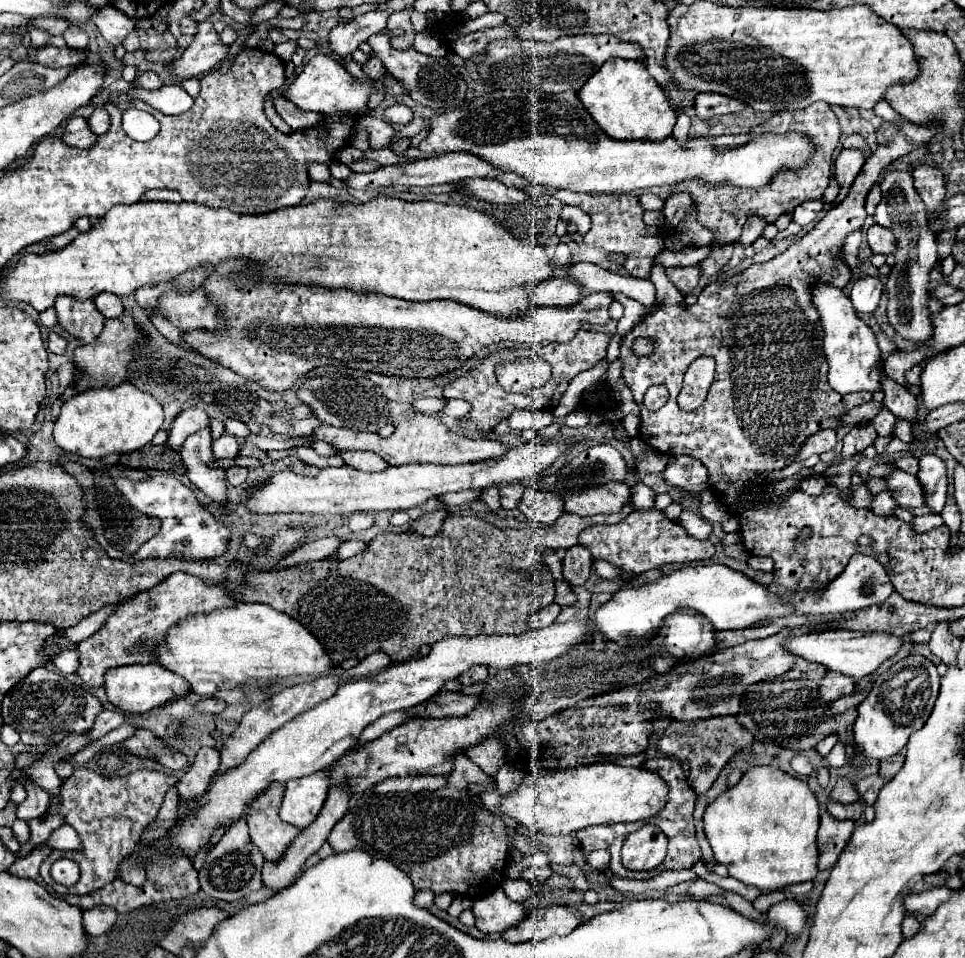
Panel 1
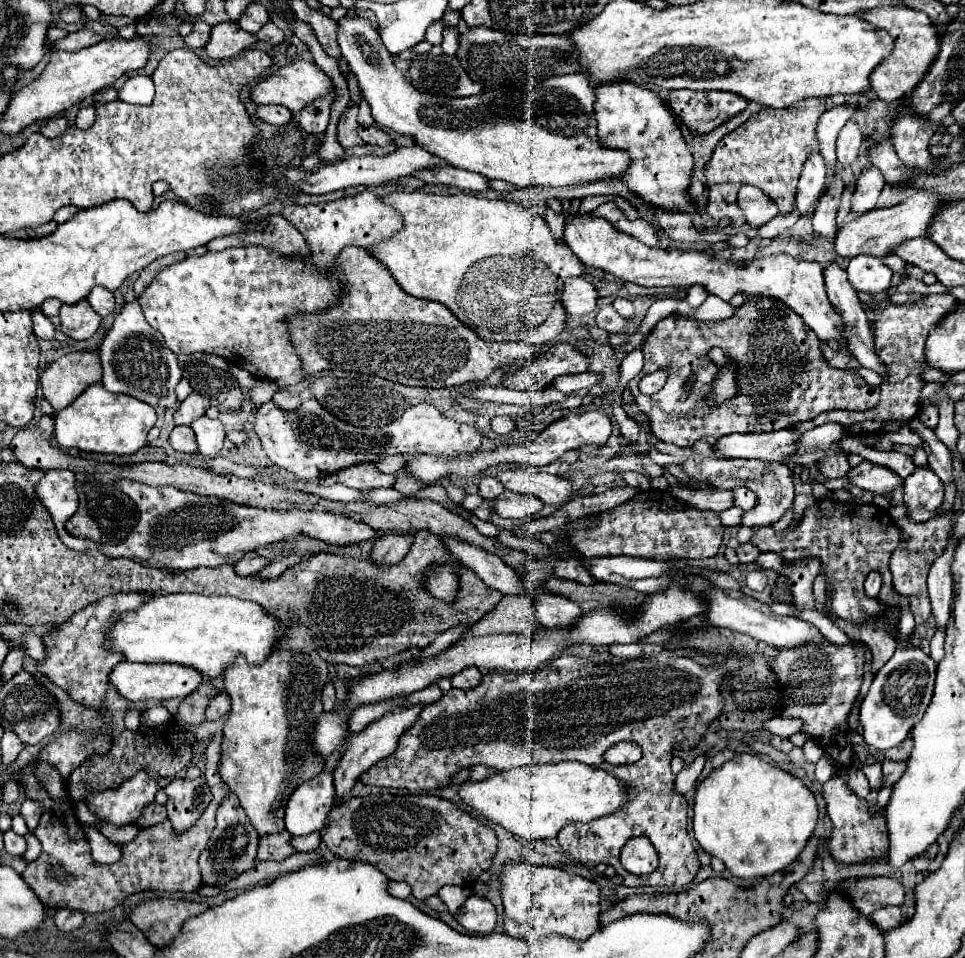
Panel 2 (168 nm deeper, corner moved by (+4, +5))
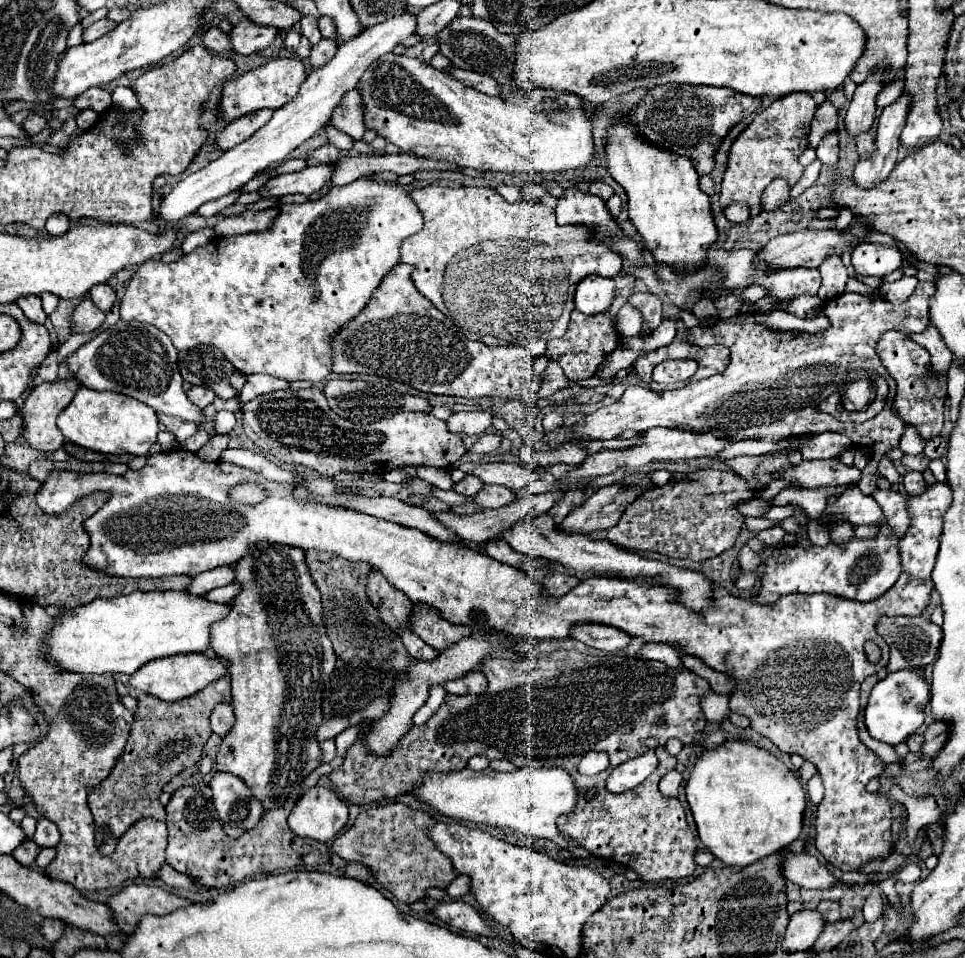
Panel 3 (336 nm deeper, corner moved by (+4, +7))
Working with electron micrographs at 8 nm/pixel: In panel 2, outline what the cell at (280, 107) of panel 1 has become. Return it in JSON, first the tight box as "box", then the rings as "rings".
{"box":[257,106,291,126],"rings":[[[259,106],[257,110],[257,116],[269,124],[275,124],[275,126],[285,126],[289,122],[289,116],[291,112],[285,108],[285,106]]]}

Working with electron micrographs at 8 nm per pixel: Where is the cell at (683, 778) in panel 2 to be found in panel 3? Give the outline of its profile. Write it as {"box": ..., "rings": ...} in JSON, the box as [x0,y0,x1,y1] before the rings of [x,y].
{"box":[659,770,683,798],"rings":[[[671,770],[669,774],[665,774],[659,782],[659,790],[661,794],[665,794],[665,798],[675,798],[679,792],[679,786],[683,782],[683,776],[679,776],[677,770]]]}

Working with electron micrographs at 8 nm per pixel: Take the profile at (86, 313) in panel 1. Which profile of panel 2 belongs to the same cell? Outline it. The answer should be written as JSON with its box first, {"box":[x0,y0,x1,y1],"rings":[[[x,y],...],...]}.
{"box":[59,300,101,340],"rings":[[[81,300],[73,306],[61,306],[59,312],[61,330],[63,334],[75,338],[75,340],[87,340],[91,338],[97,328],[101,326],[101,316],[91,308],[87,300]]]}

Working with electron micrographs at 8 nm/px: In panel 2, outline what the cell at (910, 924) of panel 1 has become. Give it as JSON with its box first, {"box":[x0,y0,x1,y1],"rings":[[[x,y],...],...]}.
{"box":[873,906,903,930],"rings":[[[891,906],[891,908],[879,908],[877,912],[873,912],[873,922],[881,928],[881,930],[893,930],[897,926],[903,924],[903,912],[899,906]]]}

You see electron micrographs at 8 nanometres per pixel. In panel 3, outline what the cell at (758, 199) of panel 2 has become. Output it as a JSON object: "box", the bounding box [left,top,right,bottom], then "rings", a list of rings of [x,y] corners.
{"box":[763,182,789,210],"rings":[[[771,182],[765,192],[763,192],[763,210],[775,210],[775,208],[781,208],[787,200],[789,200],[789,184],[787,182]]]}

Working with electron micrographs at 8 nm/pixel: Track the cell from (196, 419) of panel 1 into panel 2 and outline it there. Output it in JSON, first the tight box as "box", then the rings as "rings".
{"box":[175,392,209,426],"rings":[[[193,392],[189,398],[185,398],[179,406],[179,410],[175,412],[175,426],[187,426],[187,424],[193,424],[193,420],[205,416],[209,408],[209,398]]]}

